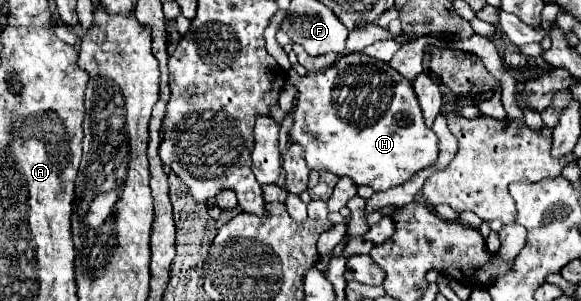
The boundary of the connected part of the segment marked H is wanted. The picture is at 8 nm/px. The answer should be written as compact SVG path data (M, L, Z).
M345 54L333 66L299 76L292 68L286 82L297 88L297 102L293 126L287 136L289 142L303 146L303 158L309 170L331 172L335 176L349 176L357 186L371 186L375 192L401 186L419 170L431 166L437 160L437 136L425 126L423 114L413 90L413 82L403 78L387 62L375 60L365 54Z

